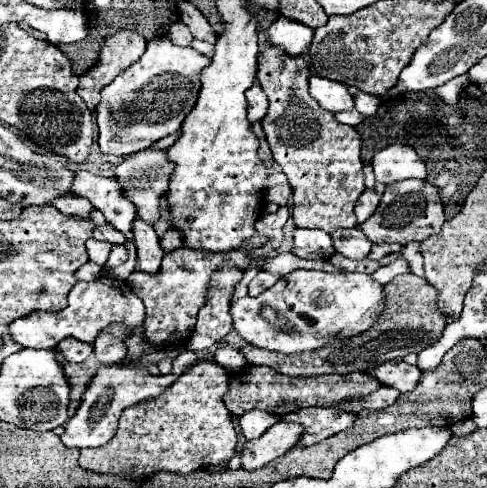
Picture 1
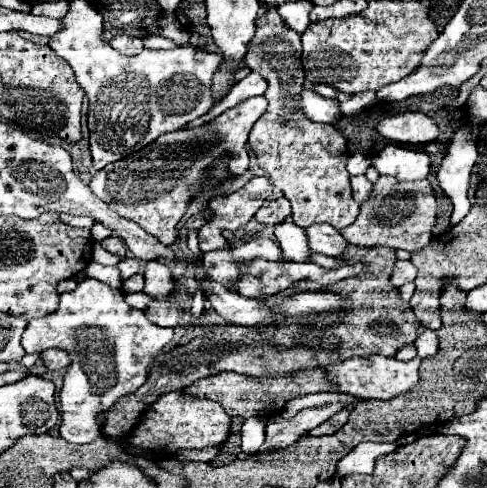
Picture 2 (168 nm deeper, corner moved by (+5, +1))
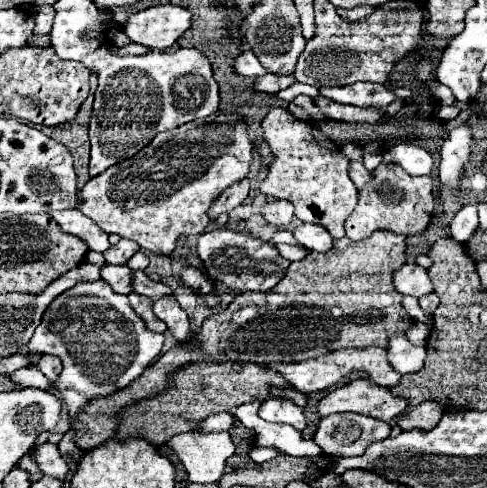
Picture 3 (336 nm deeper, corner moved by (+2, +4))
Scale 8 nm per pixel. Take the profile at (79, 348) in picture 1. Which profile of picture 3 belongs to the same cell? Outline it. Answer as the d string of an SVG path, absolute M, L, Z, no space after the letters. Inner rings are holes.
M44 354L44 356L38 360L36 368L42 370L42 374L44 374L48 380L52 380L52 382L56 382L58 376L60 376L60 372L62 372L60 360L58 360L56 356L50 356L50 354Z

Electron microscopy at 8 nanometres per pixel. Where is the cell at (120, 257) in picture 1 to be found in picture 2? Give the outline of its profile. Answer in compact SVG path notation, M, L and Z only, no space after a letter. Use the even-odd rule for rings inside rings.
M125 257L117 267L119 267L119 271L121 271L121 279L123 279L123 281L129 279L129 277L133 277L133 275L137 275L139 269L141 269L139 261L137 261L137 259L129 259L129 257Z

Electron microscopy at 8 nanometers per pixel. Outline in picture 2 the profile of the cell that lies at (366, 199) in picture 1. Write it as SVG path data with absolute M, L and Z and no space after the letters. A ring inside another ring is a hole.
M357 175L357 177L351 177L351 187L353 187L353 199L361 205L369 197L373 183L365 175Z

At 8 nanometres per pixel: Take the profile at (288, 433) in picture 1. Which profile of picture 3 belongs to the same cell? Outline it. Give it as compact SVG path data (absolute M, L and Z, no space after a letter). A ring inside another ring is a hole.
M354 380L342 388L328 392L318 404L318 414L330 416L338 412L358 412L378 420L392 420L406 408L406 400L394 398L388 388L376 386L370 380Z

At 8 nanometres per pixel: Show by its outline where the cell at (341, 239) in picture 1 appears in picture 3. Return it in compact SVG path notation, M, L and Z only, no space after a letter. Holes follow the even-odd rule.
M300 224L294 230L296 240L306 248L306 250L316 250L316 252L328 252L332 248L332 236L322 228L320 224Z

